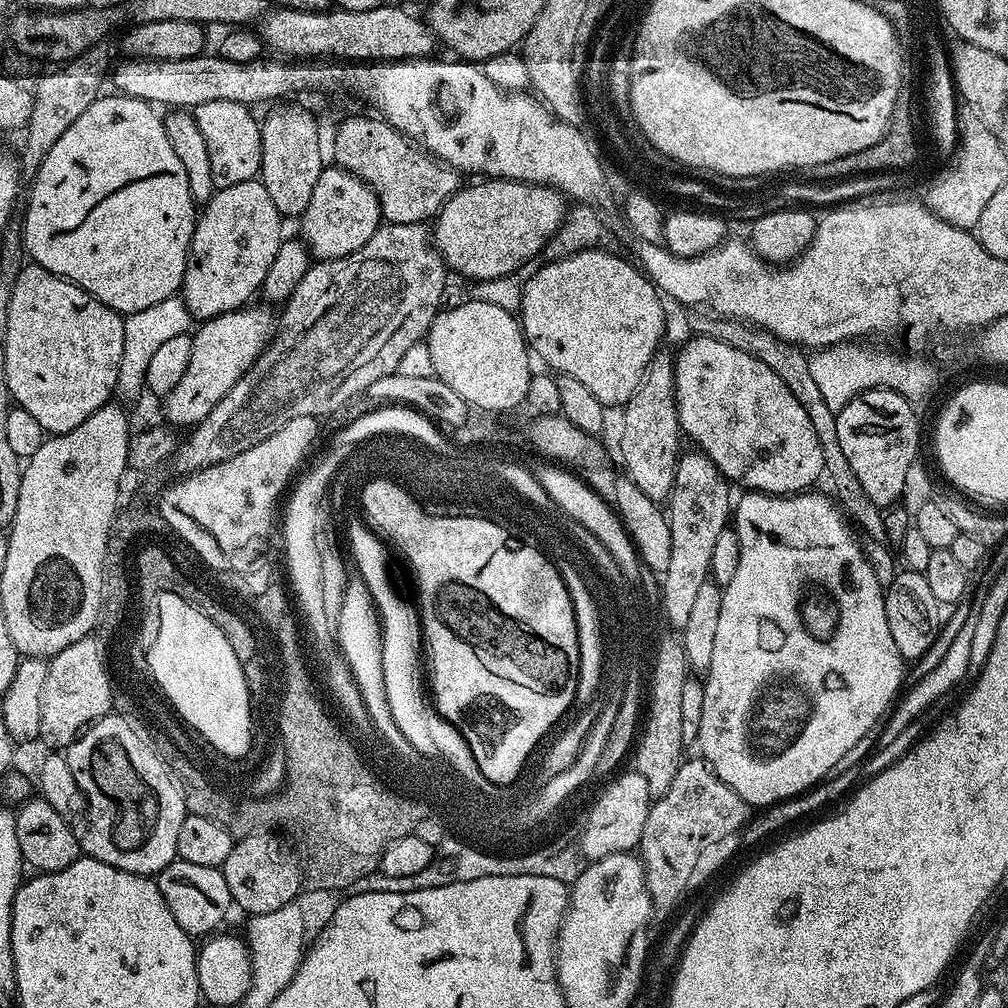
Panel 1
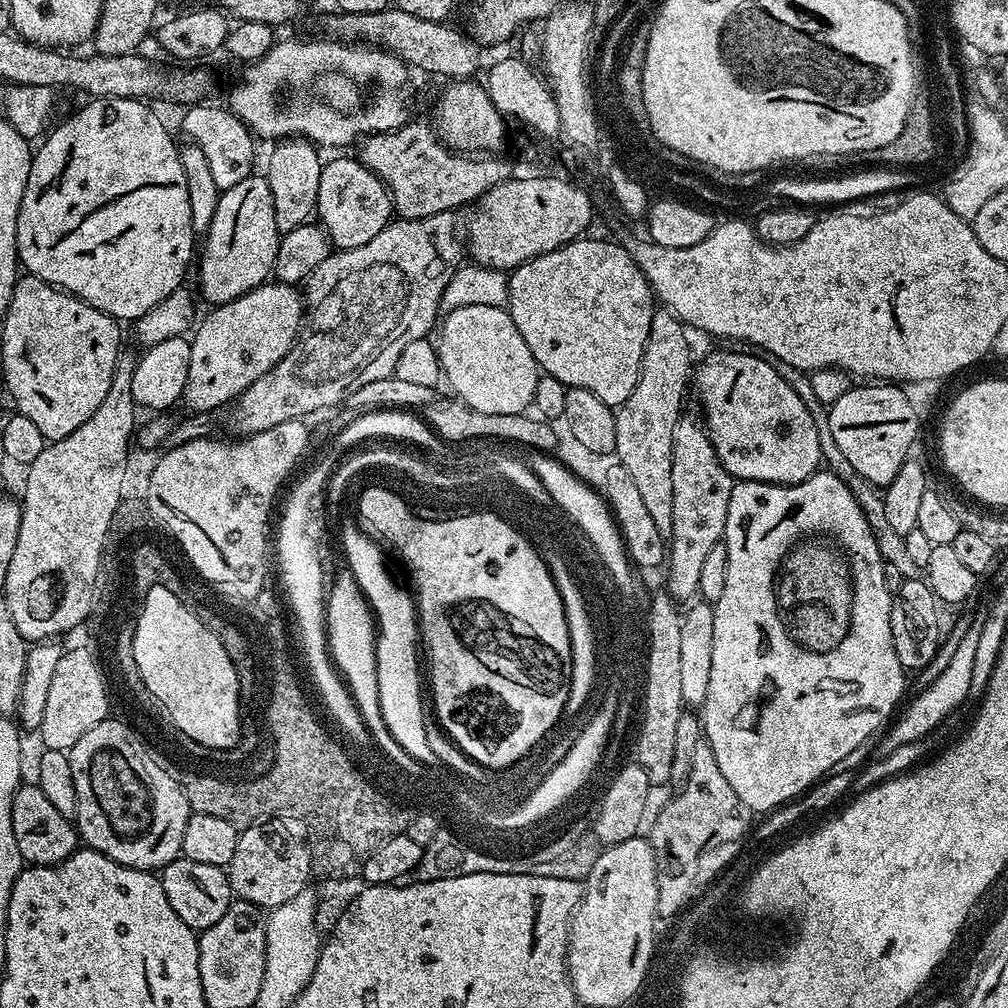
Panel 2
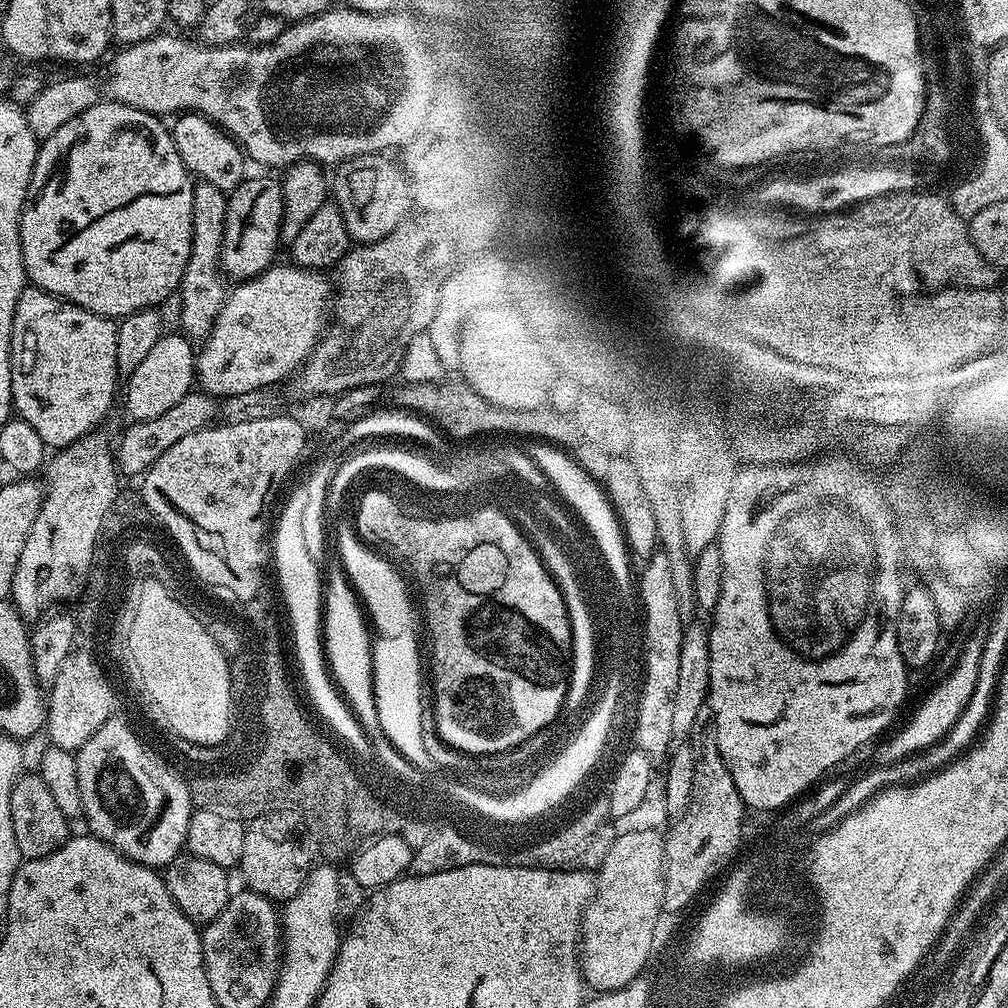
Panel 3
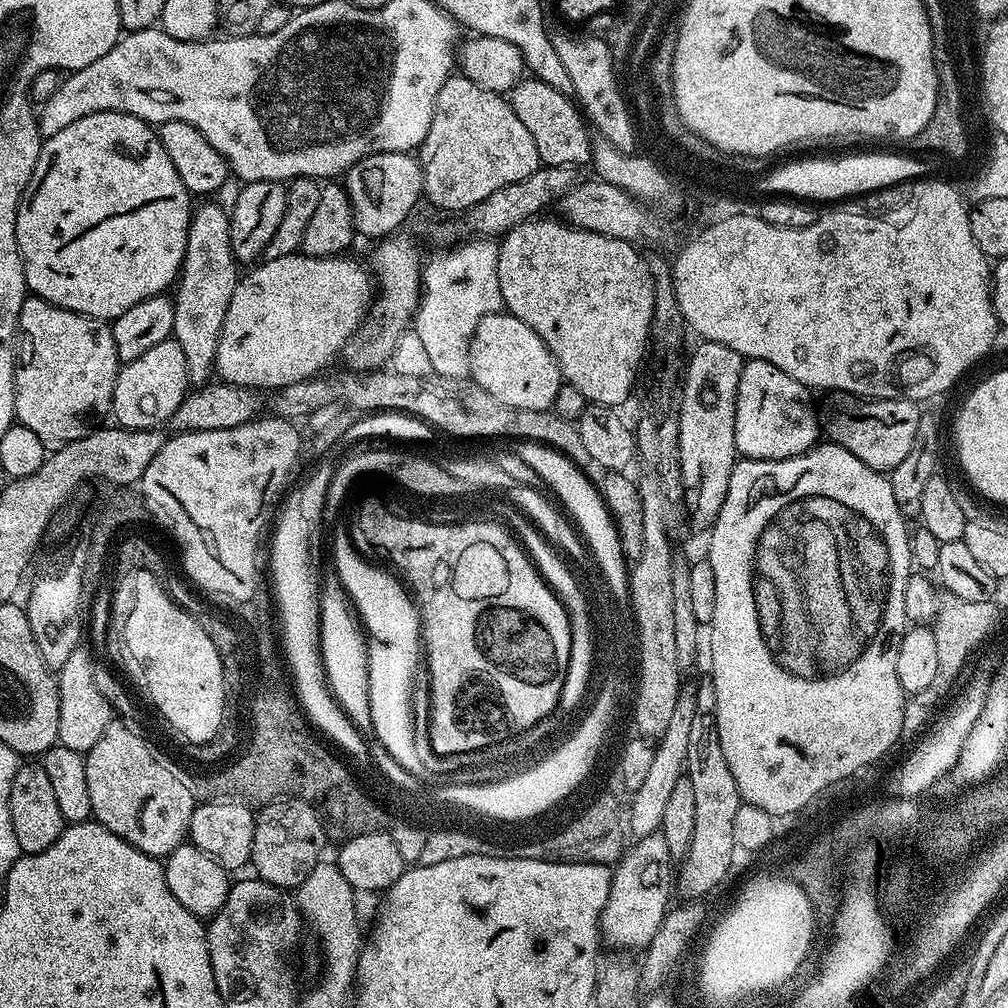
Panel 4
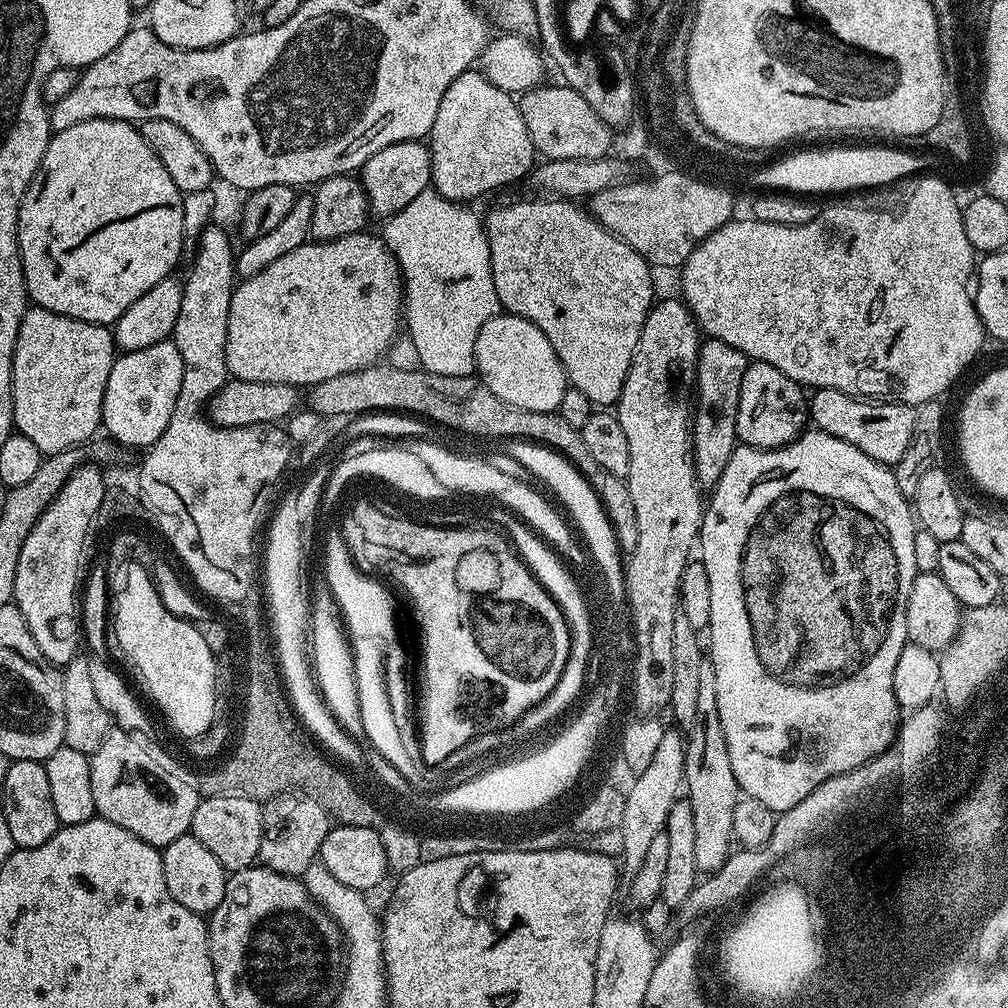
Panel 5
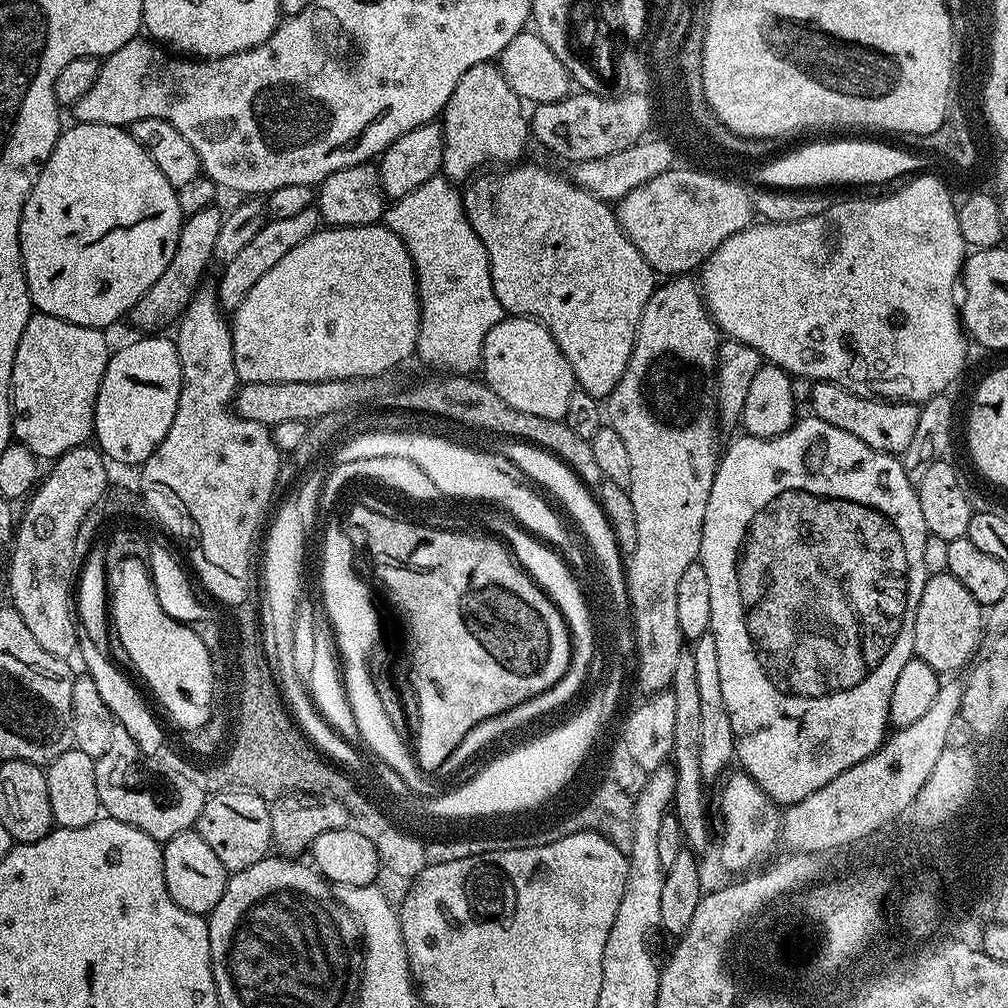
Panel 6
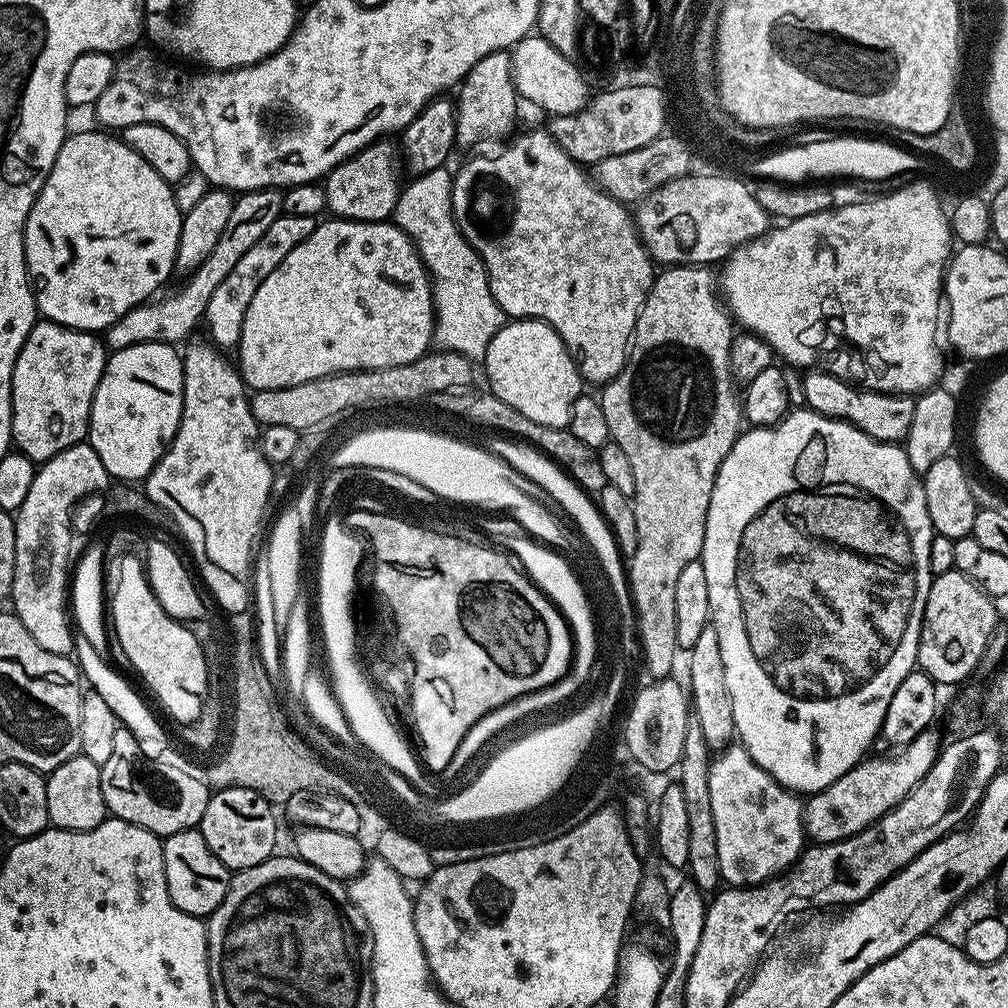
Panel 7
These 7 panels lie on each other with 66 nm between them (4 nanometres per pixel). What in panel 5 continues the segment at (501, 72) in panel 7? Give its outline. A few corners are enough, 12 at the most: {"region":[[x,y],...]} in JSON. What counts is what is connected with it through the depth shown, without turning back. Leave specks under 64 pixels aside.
{"region":[[479,70],[442,94],[432,182],[447,200],[516,184],[538,153],[517,97]]}

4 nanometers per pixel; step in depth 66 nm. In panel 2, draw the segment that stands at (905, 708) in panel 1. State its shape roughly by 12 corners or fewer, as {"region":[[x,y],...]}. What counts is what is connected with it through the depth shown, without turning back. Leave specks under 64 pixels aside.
{"region":[[981,606],[942,672],[893,723],[895,744],[927,735],[968,700]]}

